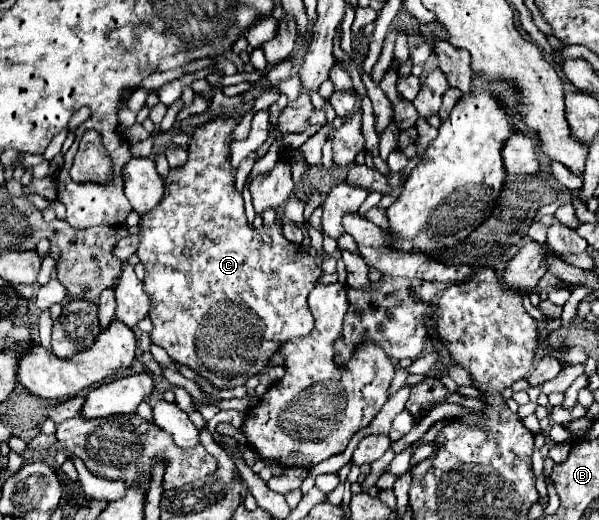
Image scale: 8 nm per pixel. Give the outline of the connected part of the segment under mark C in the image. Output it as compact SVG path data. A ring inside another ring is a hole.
M219 118L215 122L209 122L205 126L199 126L193 134L193 140L189 144L189 160L187 164L181 168L181 170L171 170L169 176L167 176L167 192L161 200L161 204L157 208L153 208L153 212L147 212L141 216L141 242L139 242L139 248L137 248L137 256L139 260L143 262L145 266L145 280L143 280L143 286L147 288L151 300L153 300L153 308L151 308L151 322L153 322L153 332L151 332L151 340L153 344L161 346L167 350L167 354L191 368L197 376L205 378L211 386L215 386L217 390L223 390L223 388L235 388L235 386L245 386L245 376L257 376L261 370L265 370L265 366L269 364L271 356L279 350L281 344L285 344L287 340L291 338L297 338L297 336L307 336L313 326L315 326L315 320L311 316L311 310L309 310L309 304L307 304L307 296L309 292L315 288L317 284L317 278L323 274L321 272L321 266L317 264L317 260L307 252L303 250L303 246L297 246L297 244L291 244L283 232L281 232L281 222L277 222L275 226L267 228L267 226L261 226L261 228L253 228L251 224L247 224L247 218L245 218L245 208L243 208L243 196L235 190L235 180L231 176L231 170L229 170L229 134L233 130L233 126L237 124L239 118ZM213 372L219 372L219 374L227 374L231 378L213 378Z

